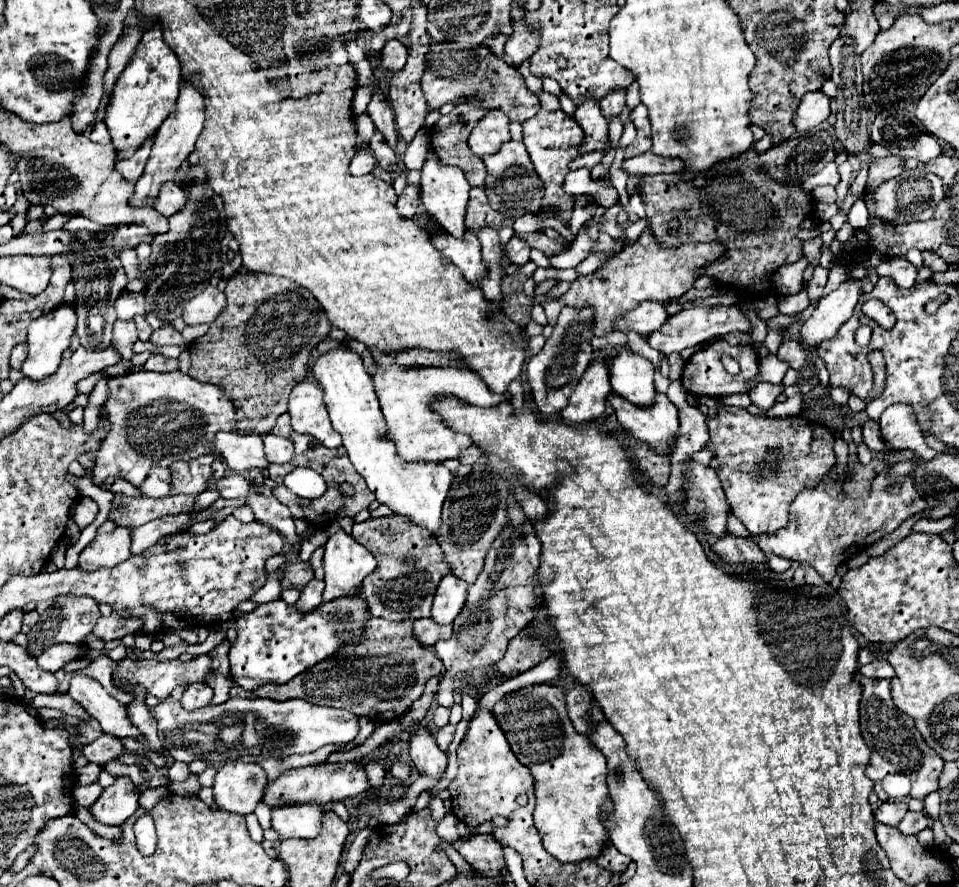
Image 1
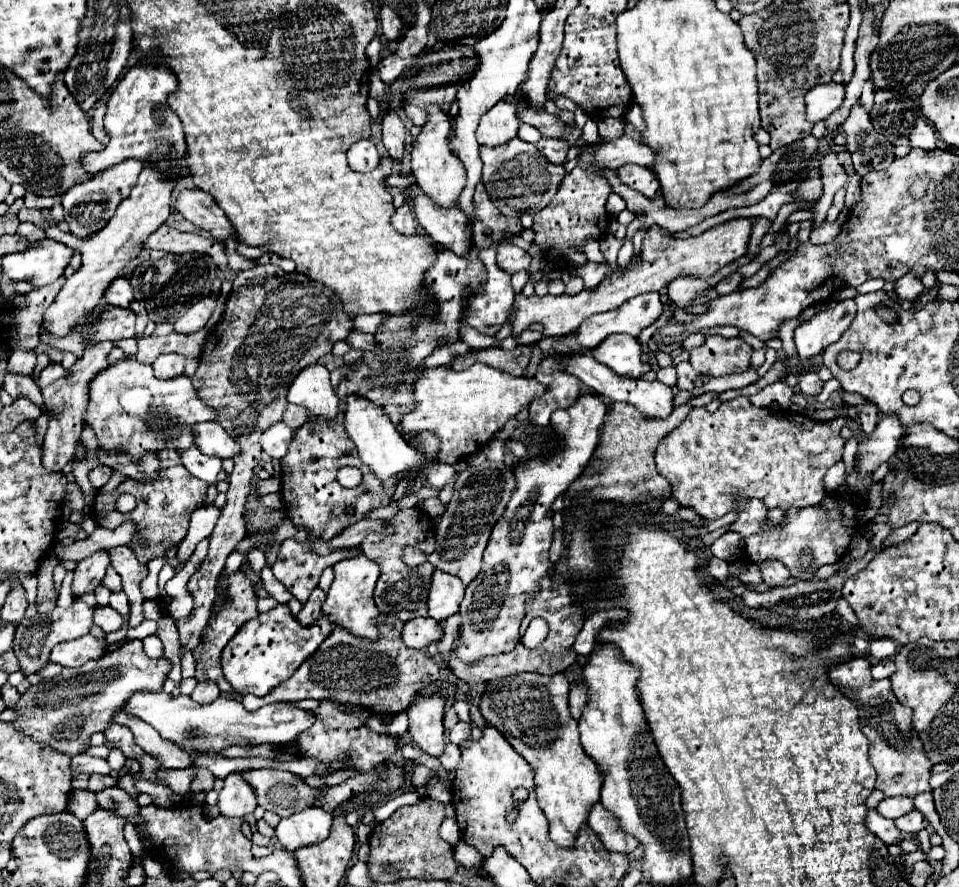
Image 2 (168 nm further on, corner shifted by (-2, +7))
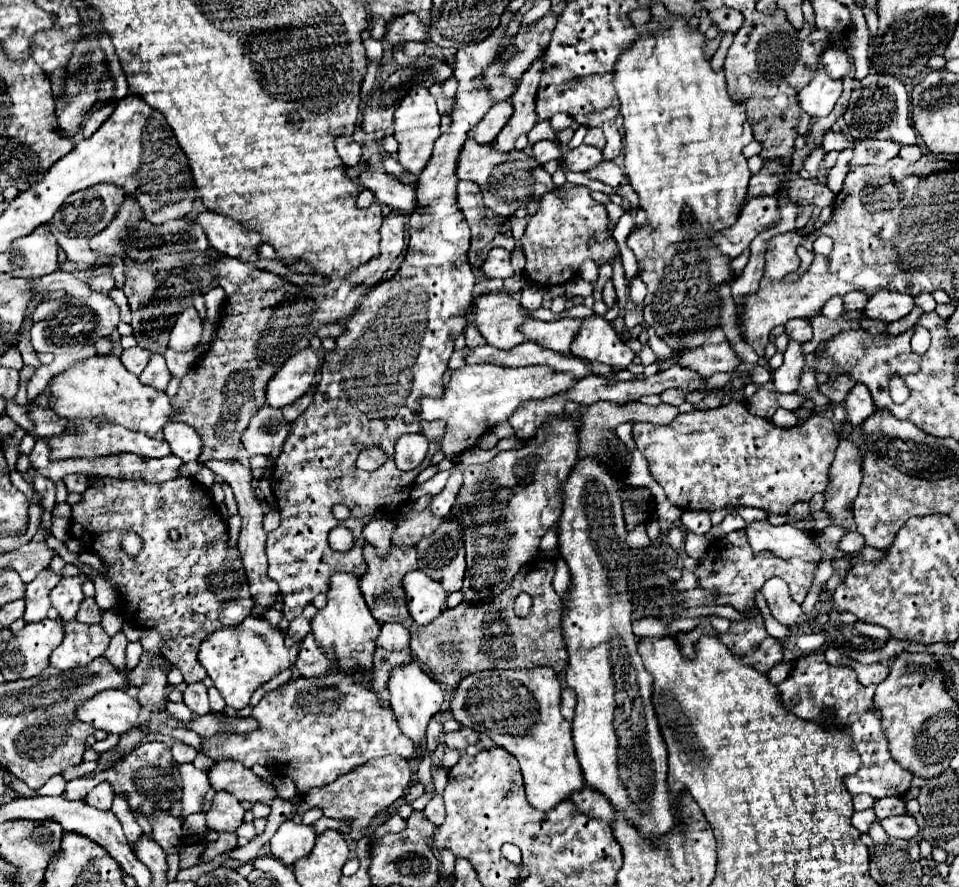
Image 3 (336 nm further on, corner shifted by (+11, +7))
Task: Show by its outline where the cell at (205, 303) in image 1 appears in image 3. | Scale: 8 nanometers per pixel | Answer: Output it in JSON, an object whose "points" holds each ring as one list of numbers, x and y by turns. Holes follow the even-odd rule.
{"points":[[192,307,180,313,180,317,176,319,176,325,170,331,170,347,182,353,188,349,196,349,200,341,202,341,202,319,198,311]]}

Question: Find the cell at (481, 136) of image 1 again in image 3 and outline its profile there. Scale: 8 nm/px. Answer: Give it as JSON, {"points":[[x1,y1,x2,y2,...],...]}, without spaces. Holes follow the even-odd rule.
{"points":[[510,101,496,103,496,105,484,115,484,119,468,131,468,137,476,139,480,145,492,143,492,141,496,139,496,135,502,131,502,127,508,123,508,119,512,117,512,113,514,113,514,109,512,109,512,103,510,103]]}

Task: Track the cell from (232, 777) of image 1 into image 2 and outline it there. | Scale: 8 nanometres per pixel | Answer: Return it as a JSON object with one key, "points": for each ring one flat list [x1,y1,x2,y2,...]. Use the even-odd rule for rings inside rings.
{"points":[[231,773,223,779,223,789,219,791,219,809,225,817,245,817,255,811,257,795,253,787,243,779,243,773]]}

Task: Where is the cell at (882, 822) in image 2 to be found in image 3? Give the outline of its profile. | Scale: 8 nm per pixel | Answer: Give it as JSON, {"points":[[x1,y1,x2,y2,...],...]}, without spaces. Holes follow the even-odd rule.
{"points":[[866,809,866,811,856,811,854,815,852,815,852,825,860,831,860,833,868,833,868,829,870,829,870,825,876,821,876,815,874,815,874,811,872,809]]}

